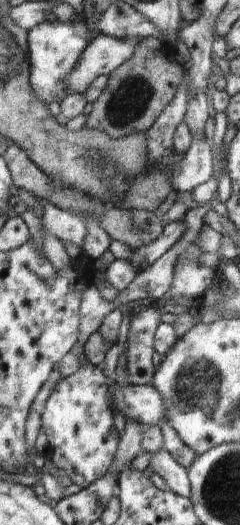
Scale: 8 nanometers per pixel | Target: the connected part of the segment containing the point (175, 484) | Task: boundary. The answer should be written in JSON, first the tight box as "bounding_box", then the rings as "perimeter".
{"bounding_box":[149,447,190,497],"perimeter":[[[164,447],[150,455],[149,466],[158,476],[162,476],[162,480],[166,482],[166,490],[183,497],[189,496],[190,483],[187,470],[172,458]]]}

